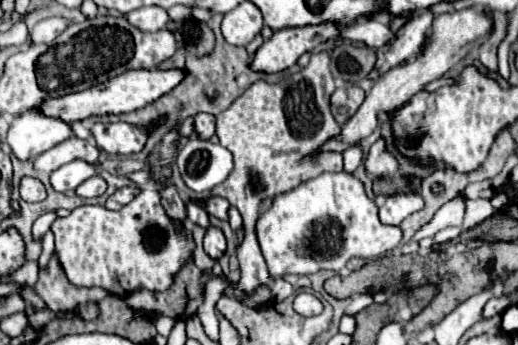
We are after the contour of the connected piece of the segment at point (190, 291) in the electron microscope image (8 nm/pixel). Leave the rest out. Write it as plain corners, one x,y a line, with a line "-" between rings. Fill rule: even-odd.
194,261
186,263
176,275
172,287
164,293
152,293
140,289
132,293
126,303
134,311
142,311
146,315
166,315
172,319
186,321
196,315
198,307
204,301
206,275
194,265

